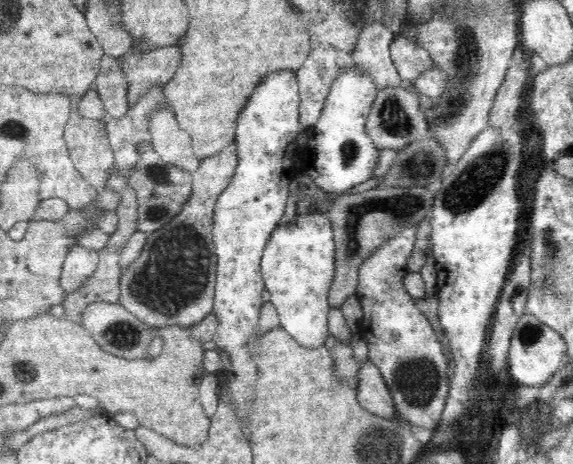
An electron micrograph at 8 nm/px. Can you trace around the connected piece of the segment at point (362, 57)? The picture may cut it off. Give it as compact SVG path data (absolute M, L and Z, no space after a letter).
M371 18L359 33L357 44L351 52L353 63L358 70L365 70L375 81L378 91L385 88L405 88L420 96L423 108L434 106L433 100L425 95L421 95L414 88L413 83L403 81L391 59L391 45L394 33L381 20Z

